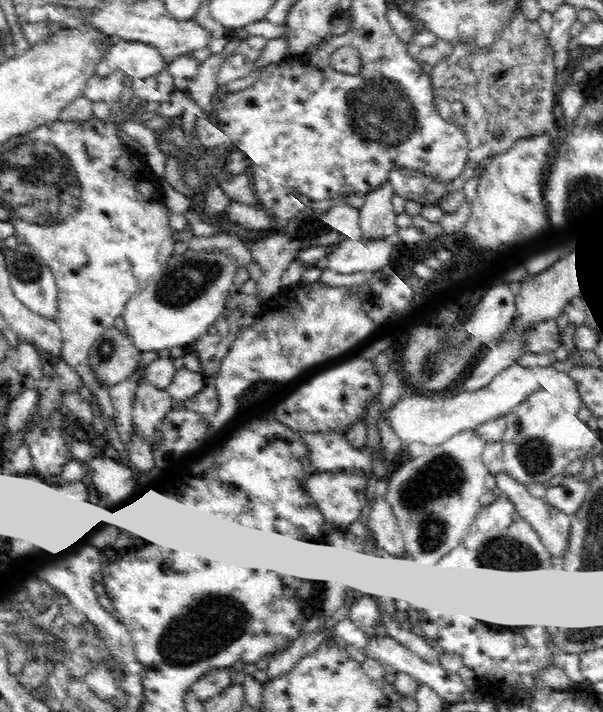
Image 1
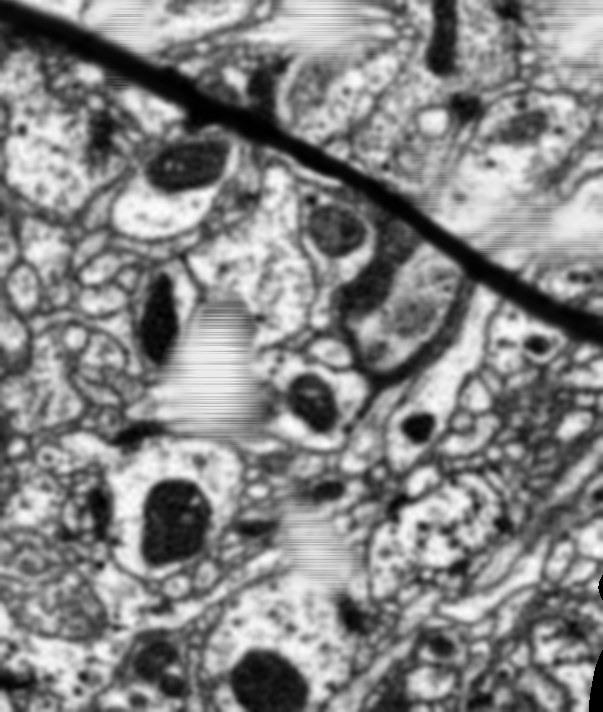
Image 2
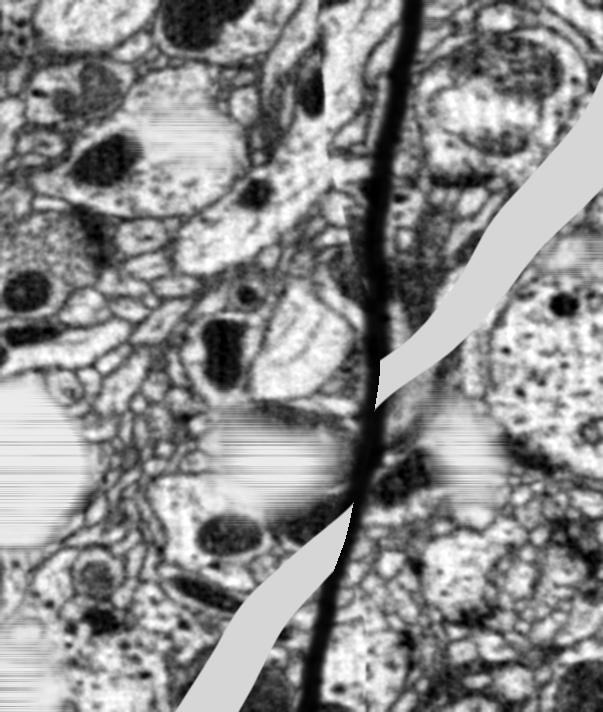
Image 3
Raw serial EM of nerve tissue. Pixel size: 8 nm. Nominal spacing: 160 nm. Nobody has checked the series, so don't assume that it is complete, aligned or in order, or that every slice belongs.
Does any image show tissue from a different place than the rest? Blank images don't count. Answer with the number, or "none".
none

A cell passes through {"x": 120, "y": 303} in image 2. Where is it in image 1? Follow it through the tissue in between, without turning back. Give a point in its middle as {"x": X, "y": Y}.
{"x": 151, "y": 404}

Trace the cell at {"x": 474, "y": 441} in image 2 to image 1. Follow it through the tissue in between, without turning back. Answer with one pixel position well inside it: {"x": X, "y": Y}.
{"x": 546, "y": 435}

